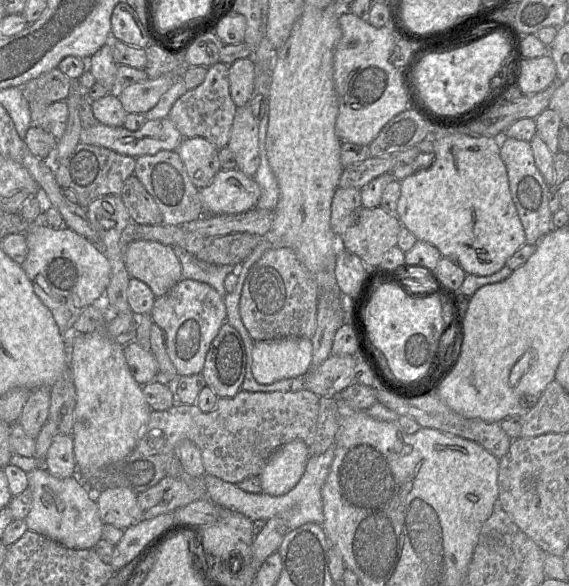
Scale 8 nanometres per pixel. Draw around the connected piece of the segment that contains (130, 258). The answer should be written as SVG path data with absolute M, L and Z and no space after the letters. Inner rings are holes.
M132 241L124 249L123 260L129 275L146 283L156 298L168 293L182 279L175 249L156 241Z

